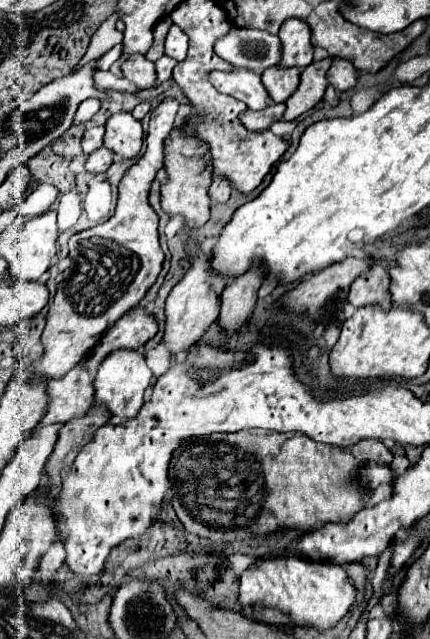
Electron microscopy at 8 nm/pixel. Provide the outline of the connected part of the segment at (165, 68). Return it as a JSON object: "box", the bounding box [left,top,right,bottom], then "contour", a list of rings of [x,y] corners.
{"box":[154,55,178,85],"contour":[[[168,55],[160,57],[160,59],[156,61],[156,73],[158,73],[158,79],[156,79],[154,85],[160,85],[162,81],[166,81],[166,79],[172,75],[172,69],[174,69],[176,63],[178,63],[178,61],[172,59],[172,57],[168,57]]]}

